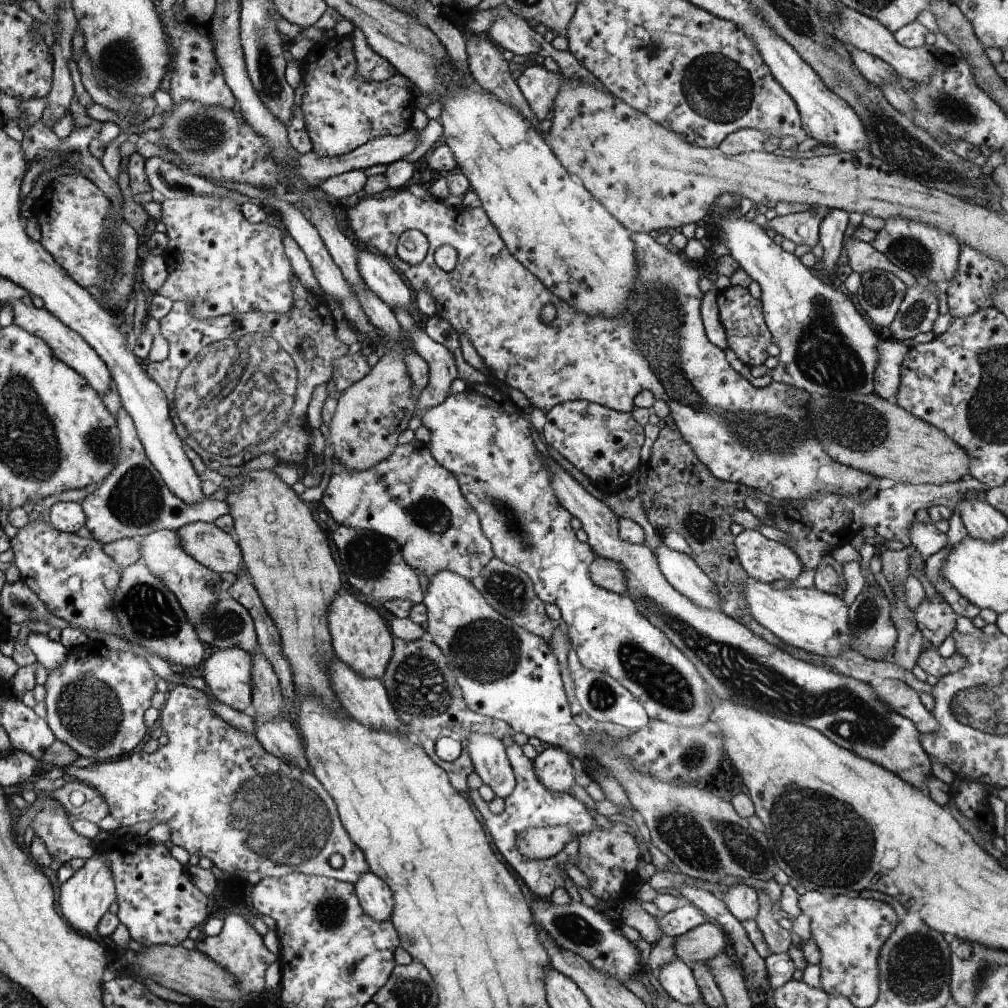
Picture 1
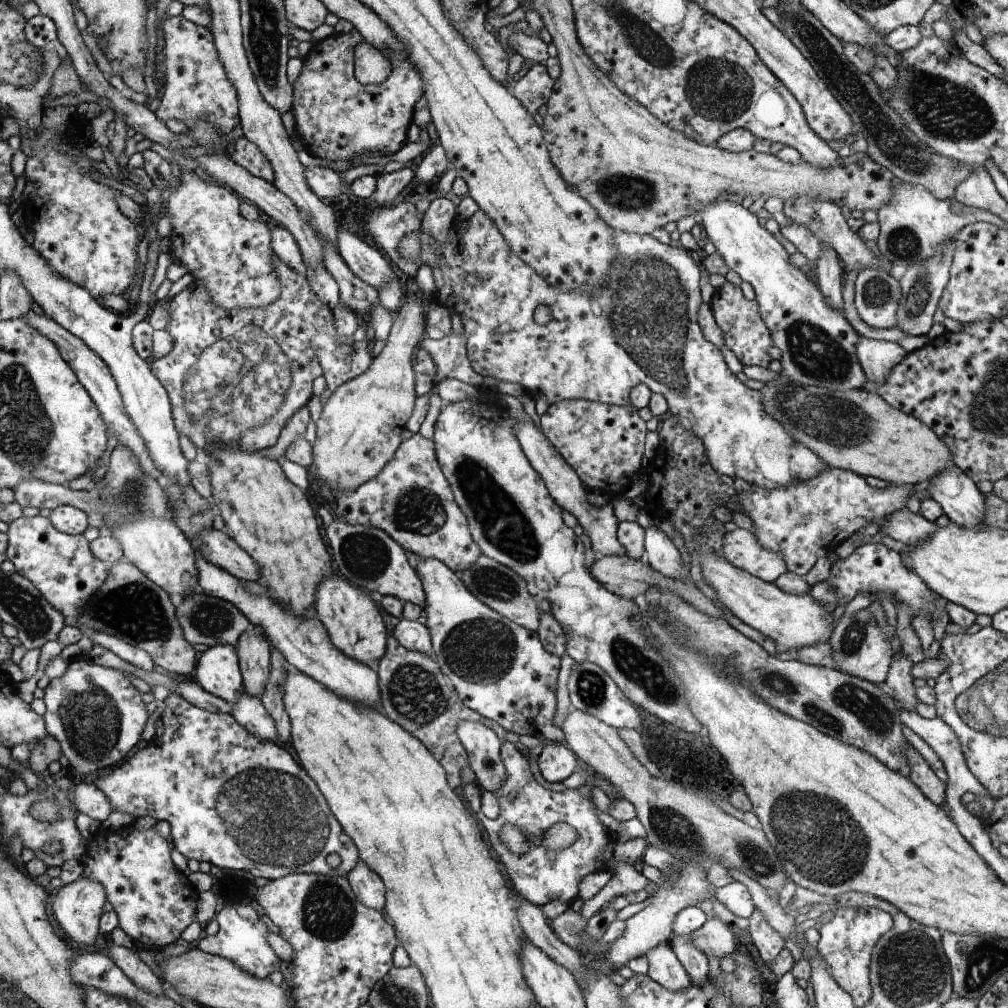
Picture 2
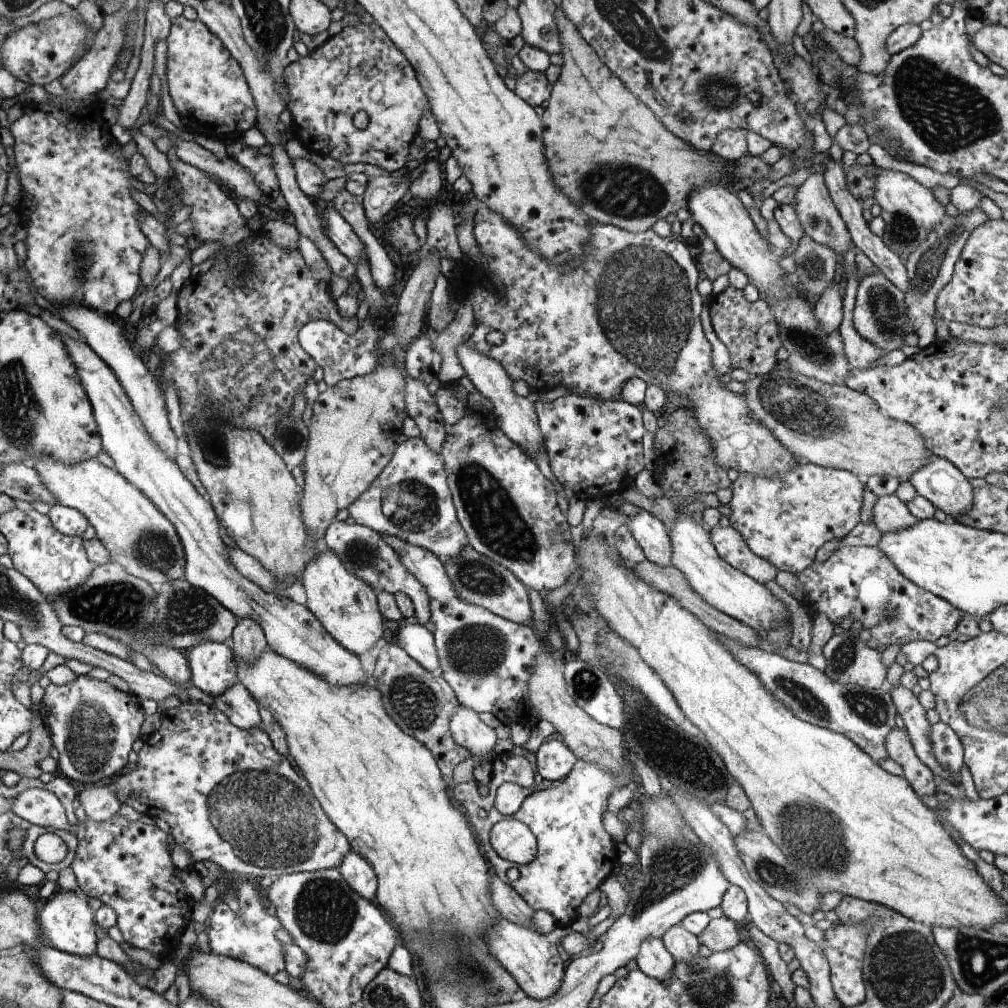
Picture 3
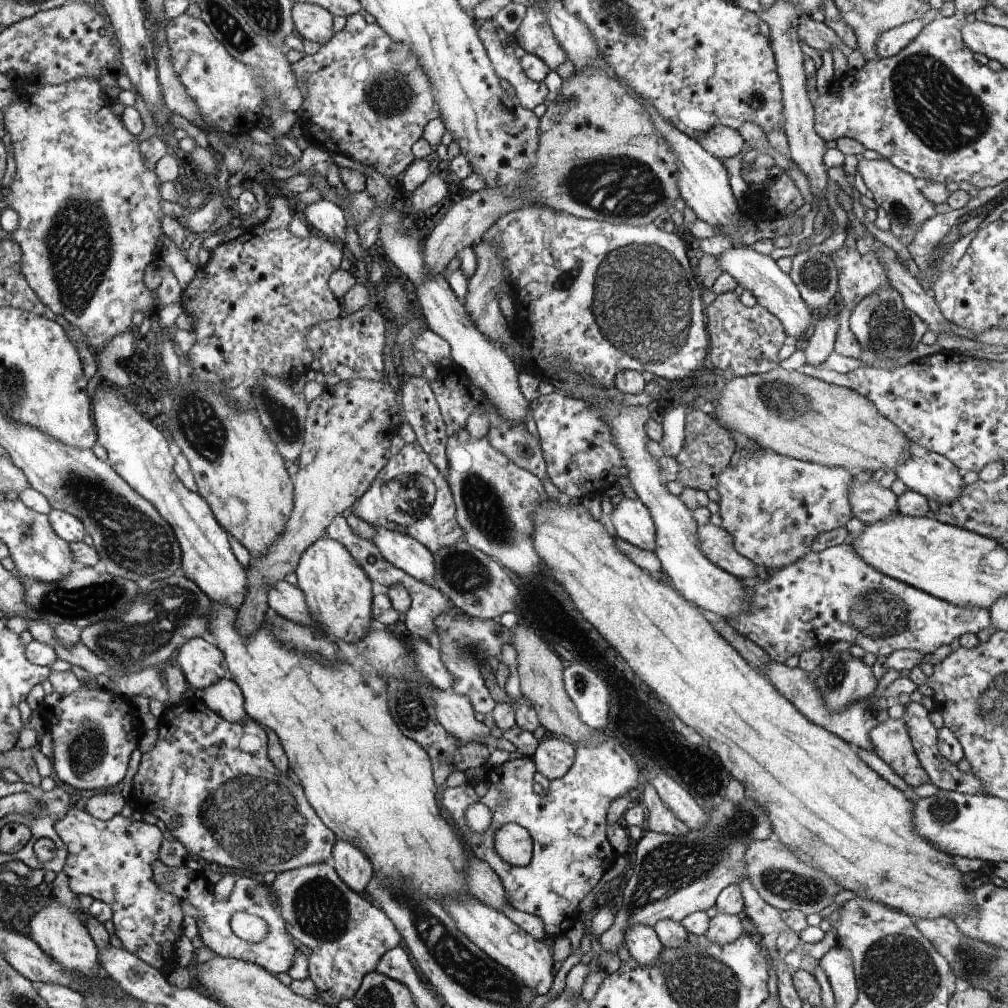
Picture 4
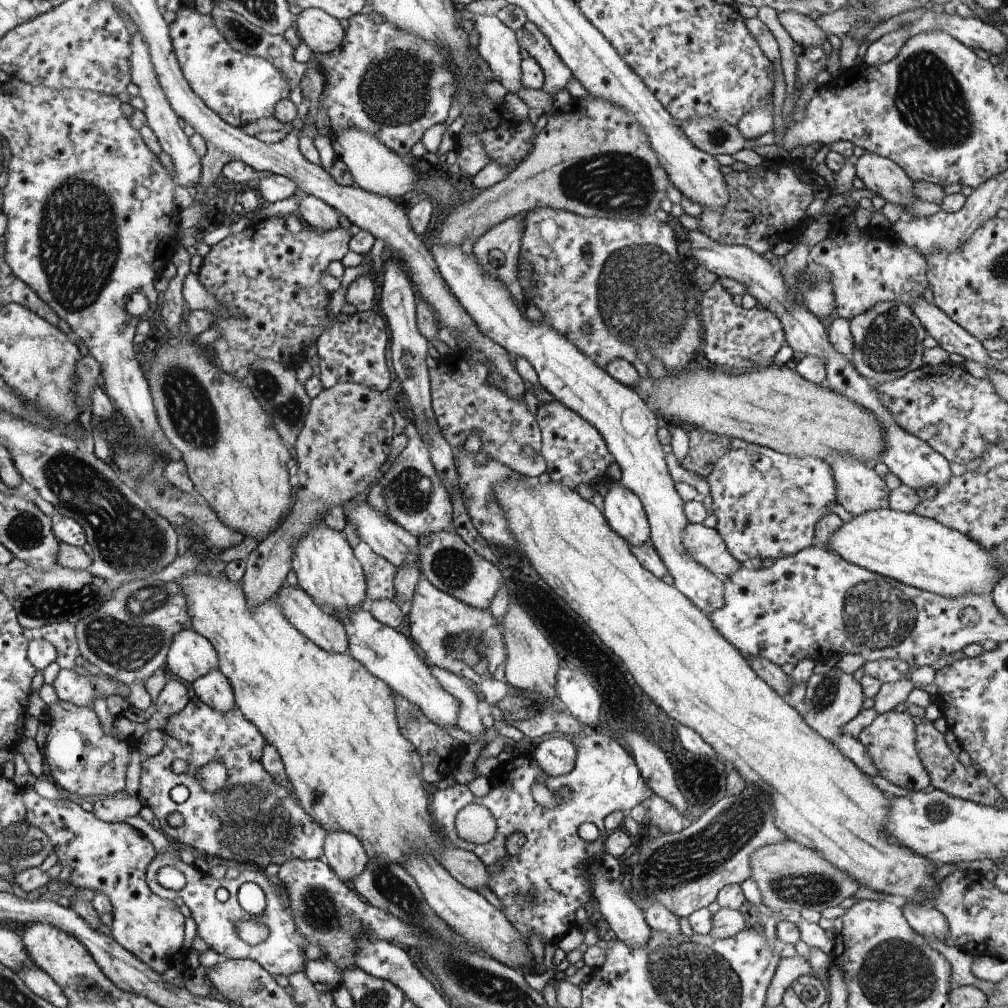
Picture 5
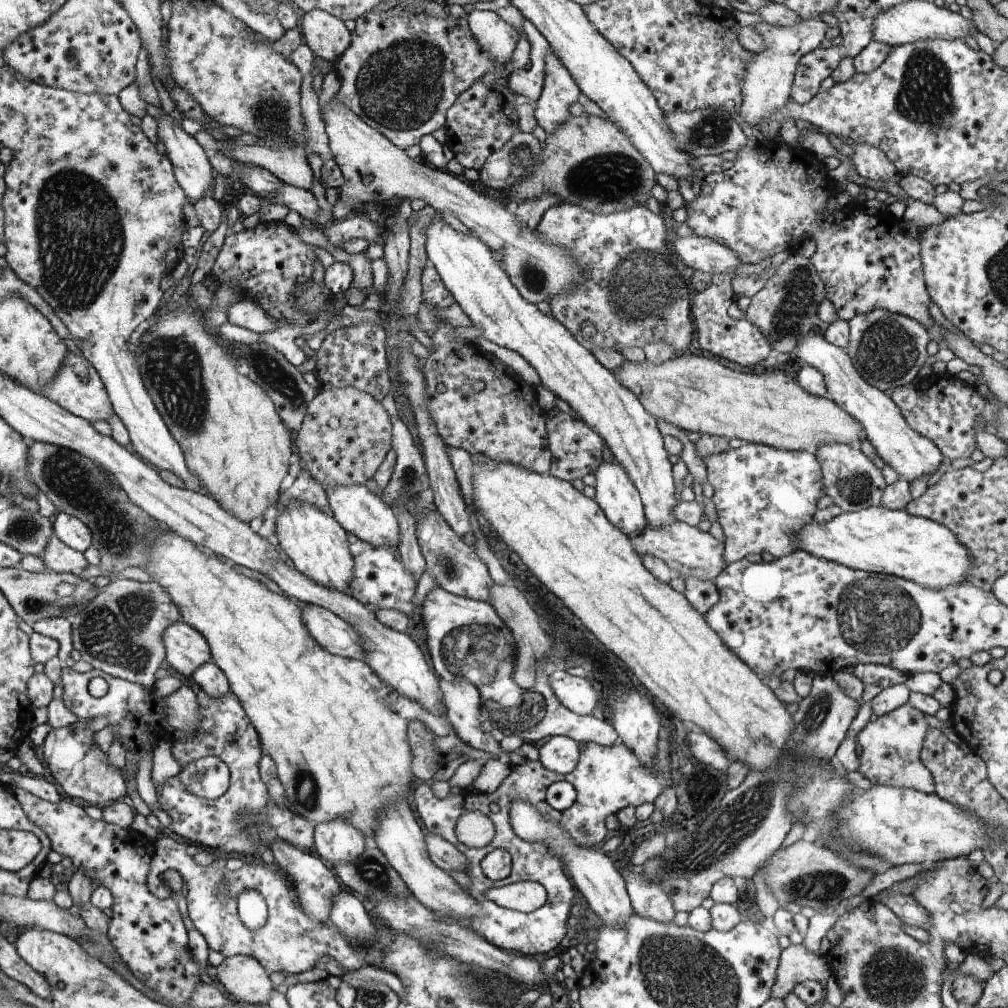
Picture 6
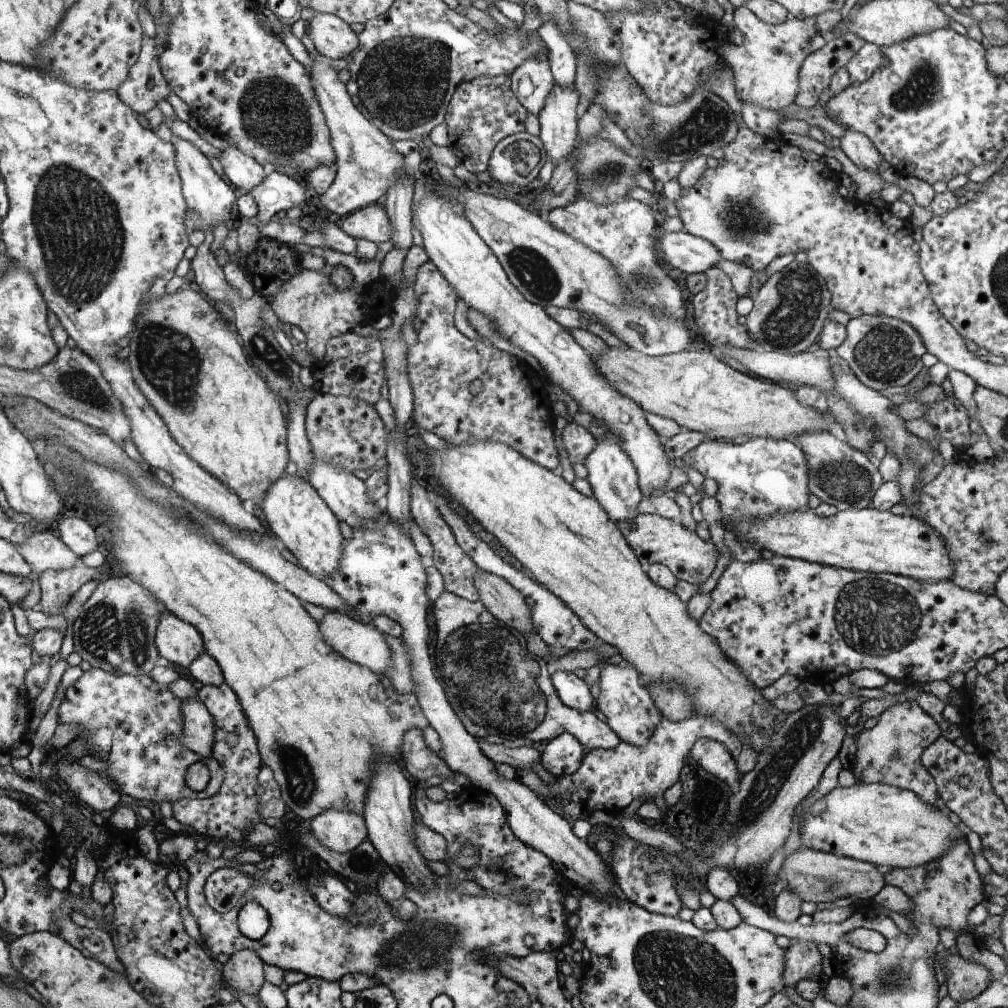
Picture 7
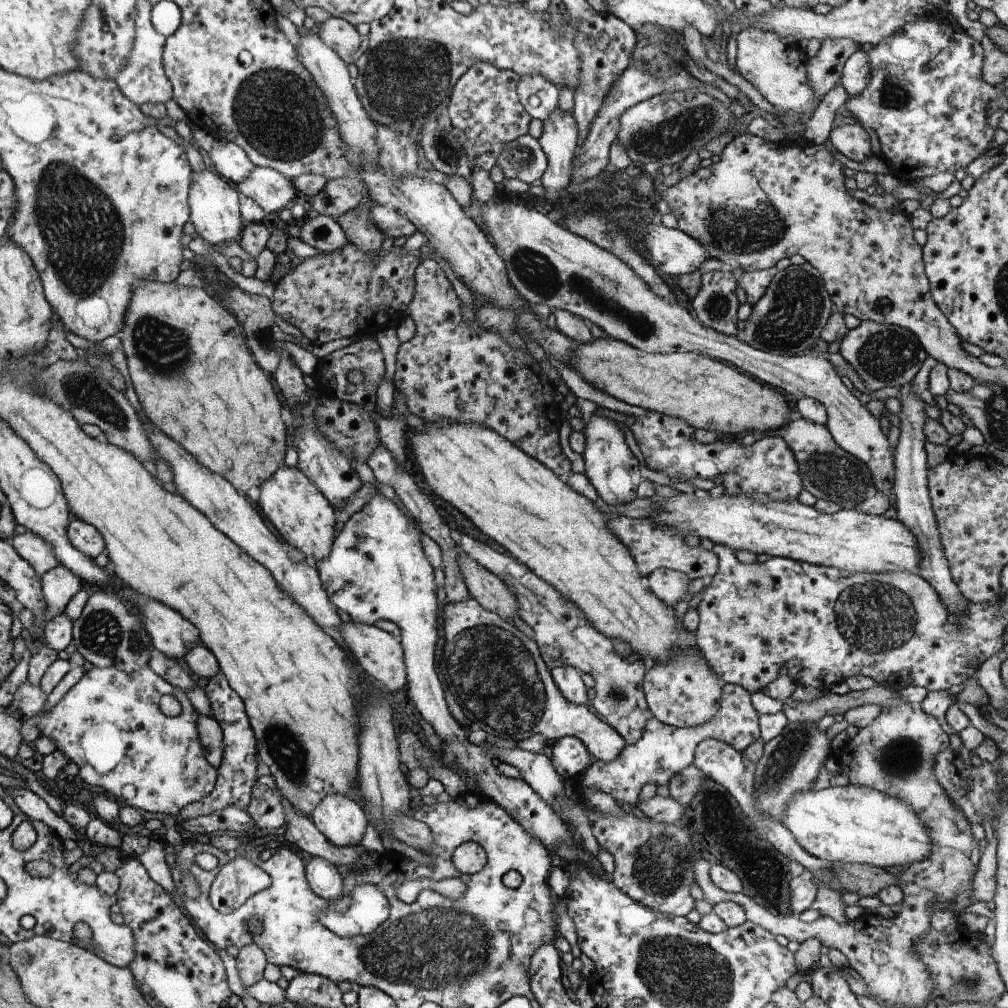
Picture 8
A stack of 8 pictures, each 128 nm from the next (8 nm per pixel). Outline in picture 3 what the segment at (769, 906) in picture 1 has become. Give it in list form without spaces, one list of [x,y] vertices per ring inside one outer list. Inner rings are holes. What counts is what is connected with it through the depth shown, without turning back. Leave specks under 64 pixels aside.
[[[750,923],[749,928],[754,946],[760,950],[760,954],[764,957],[764,964],[767,964],[768,972],[772,974],[773,980],[776,980],[781,988],[779,996],[783,1003],[793,1004],[795,984],[792,982],[788,964],[782,960],[780,953],[778,953],[779,943],[770,936],[766,936],[756,924]]]

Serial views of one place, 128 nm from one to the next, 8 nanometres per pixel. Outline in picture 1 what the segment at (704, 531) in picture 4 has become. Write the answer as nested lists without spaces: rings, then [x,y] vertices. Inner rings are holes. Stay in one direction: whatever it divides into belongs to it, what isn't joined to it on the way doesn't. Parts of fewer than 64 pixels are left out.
[[[750,529],[742,530],[735,538],[736,552],[739,553],[740,564],[754,580],[763,583],[779,580],[793,582],[802,572],[806,572],[804,564],[800,562],[797,554],[780,541],[768,539],[760,532]]]

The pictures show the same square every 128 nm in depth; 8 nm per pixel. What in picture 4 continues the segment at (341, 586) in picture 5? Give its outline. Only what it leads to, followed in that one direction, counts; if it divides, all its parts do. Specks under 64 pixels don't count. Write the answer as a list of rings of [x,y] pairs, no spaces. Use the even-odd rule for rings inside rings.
[[[320,537],[299,559],[296,568],[297,587],[306,597],[308,610],[314,622],[338,642],[358,644],[370,630],[372,624],[372,586],[364,570],[356,563],[352,554],[340,542]]]

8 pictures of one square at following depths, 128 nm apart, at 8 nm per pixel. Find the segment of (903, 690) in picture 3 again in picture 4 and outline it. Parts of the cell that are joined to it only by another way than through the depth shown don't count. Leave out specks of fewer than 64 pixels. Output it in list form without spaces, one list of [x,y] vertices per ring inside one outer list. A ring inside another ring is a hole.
[[[910,702],[910,704],[904,706],[904,711],[902,718],[906,723],[906,728],[909,729],[912,746],[916,751],[916,756],[922,768],[928,773],[931,783],[945,791],[956,791],[966,795],[982,795],[982,782],[972,774],[972,771],[966,774],[960,772],[957,764],[950,764],[950,762],[938,752],[938,746],[936,746],[938,729],[934,727],[934,724],[930,721],[928,717],[929,712],[924,708],[924,705],[920,702]]]

